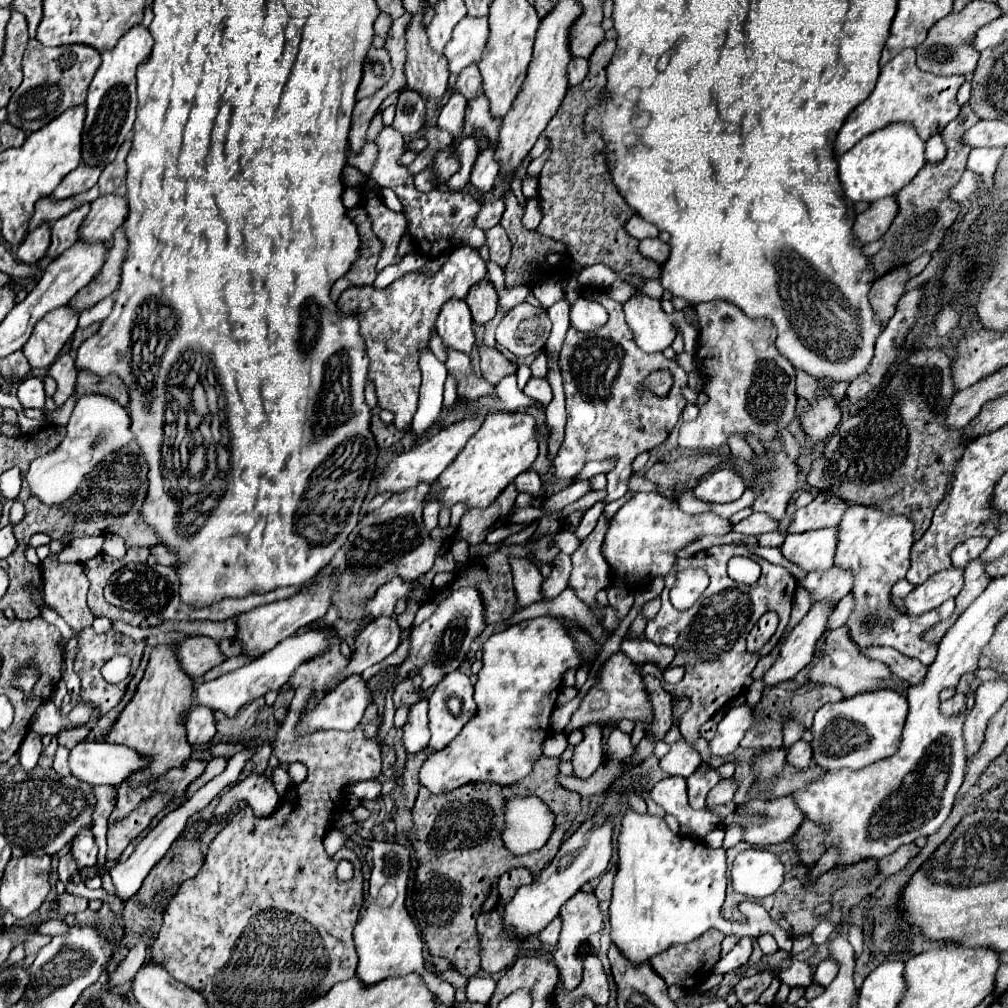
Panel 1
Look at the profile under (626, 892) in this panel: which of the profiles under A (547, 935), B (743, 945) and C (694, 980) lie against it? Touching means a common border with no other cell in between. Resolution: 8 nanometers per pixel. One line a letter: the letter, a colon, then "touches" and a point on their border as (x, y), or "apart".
A: apart
B: touches (746, 935)
C: touches (689, 941)

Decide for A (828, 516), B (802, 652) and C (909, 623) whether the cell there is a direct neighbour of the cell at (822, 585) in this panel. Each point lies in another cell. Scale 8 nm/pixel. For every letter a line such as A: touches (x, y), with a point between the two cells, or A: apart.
A: apart
B: touches (827, 600)
C: touches (847, 570)

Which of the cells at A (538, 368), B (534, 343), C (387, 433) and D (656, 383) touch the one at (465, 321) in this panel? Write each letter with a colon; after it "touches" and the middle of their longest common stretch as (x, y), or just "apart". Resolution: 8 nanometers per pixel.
A: apart
B: apart
C: apart
D: apart

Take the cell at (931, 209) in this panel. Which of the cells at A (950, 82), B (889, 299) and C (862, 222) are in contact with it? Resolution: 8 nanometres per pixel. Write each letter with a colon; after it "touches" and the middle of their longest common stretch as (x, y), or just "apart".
A: touches (952, 120)
B: touches (891, 270)
C: touches (894, 218)

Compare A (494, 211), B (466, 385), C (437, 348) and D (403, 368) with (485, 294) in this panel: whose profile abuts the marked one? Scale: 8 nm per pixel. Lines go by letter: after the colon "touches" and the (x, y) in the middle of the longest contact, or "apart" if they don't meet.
A: apart
B: apart
C: apart
D: touches (473, 286)

